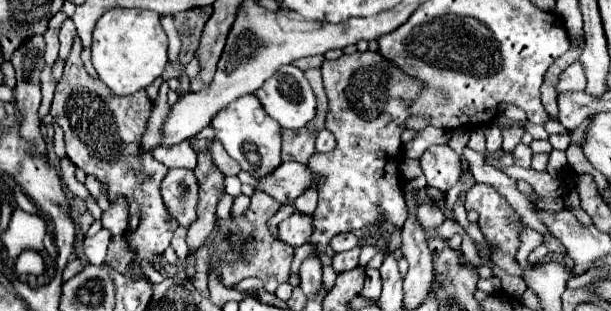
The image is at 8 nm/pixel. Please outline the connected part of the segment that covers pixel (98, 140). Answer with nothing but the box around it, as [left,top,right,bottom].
[50,35,178,275]

